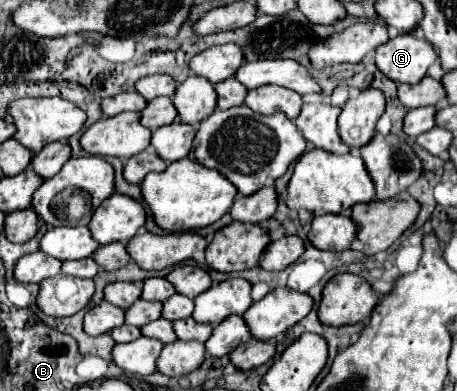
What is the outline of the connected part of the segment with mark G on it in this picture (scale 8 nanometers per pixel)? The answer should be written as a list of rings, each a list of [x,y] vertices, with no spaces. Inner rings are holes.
[[[398,34],[376,48],[376,66],[394,82],[416,84],[426,76],[428,66],[436,60],[436,50],[412,34]]]

